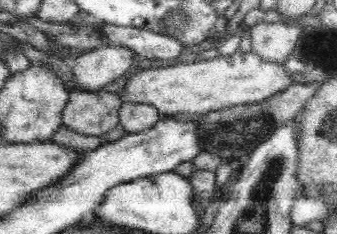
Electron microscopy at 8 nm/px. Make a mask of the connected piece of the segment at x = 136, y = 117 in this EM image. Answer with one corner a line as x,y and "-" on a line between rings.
122,103
119,110
120,126
126,133
140,132
154,127
162,118
155,106
148,103

